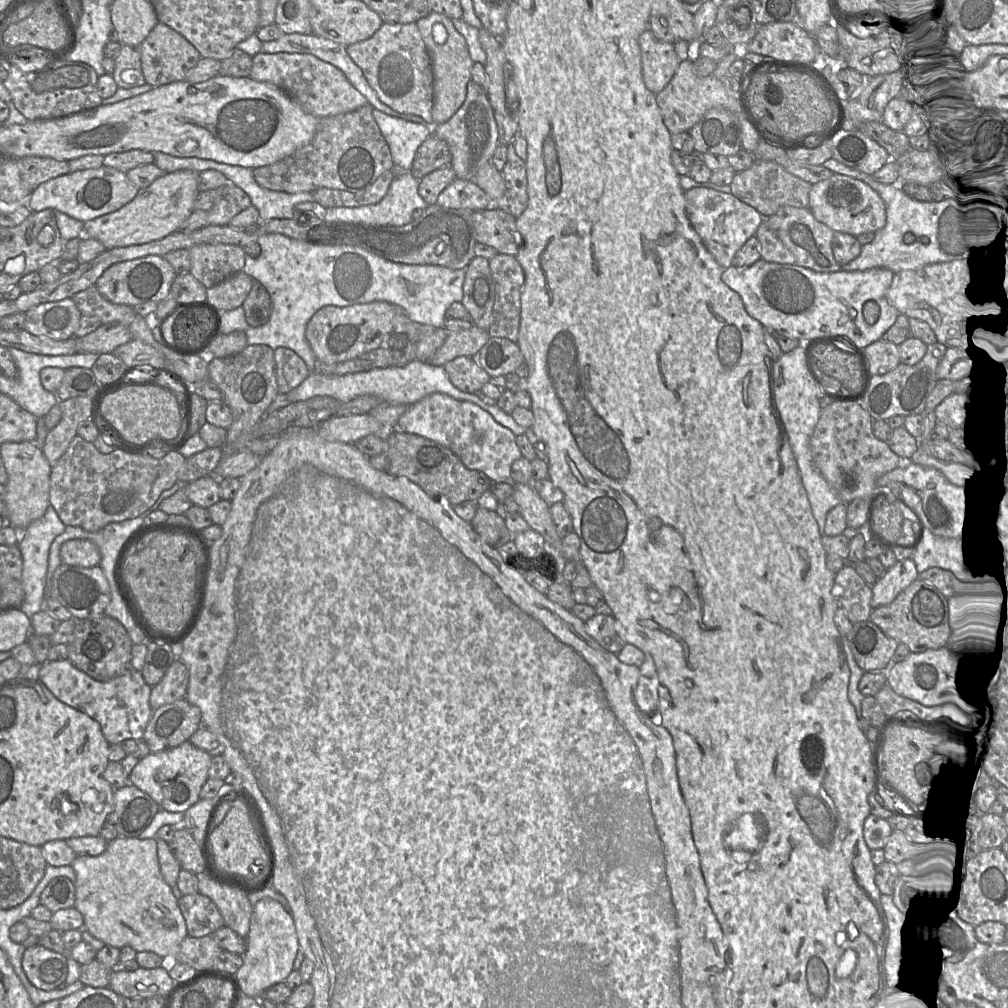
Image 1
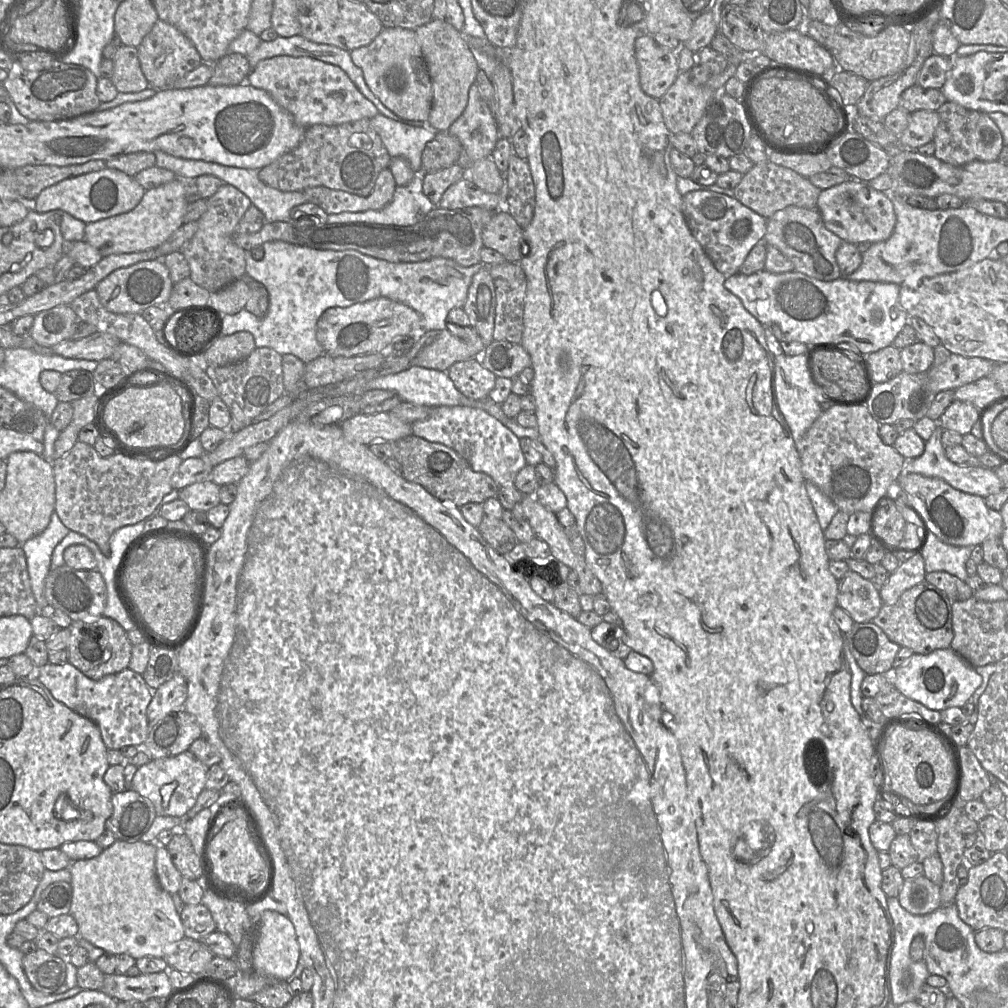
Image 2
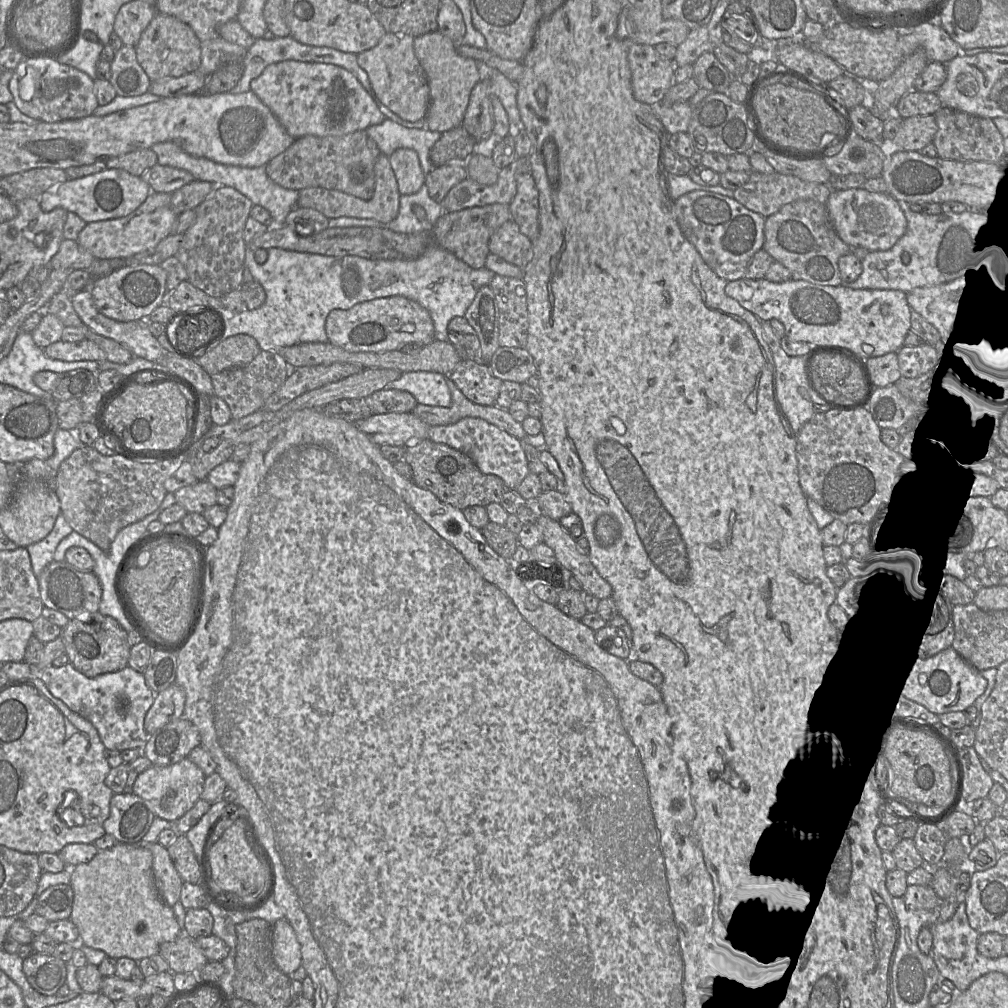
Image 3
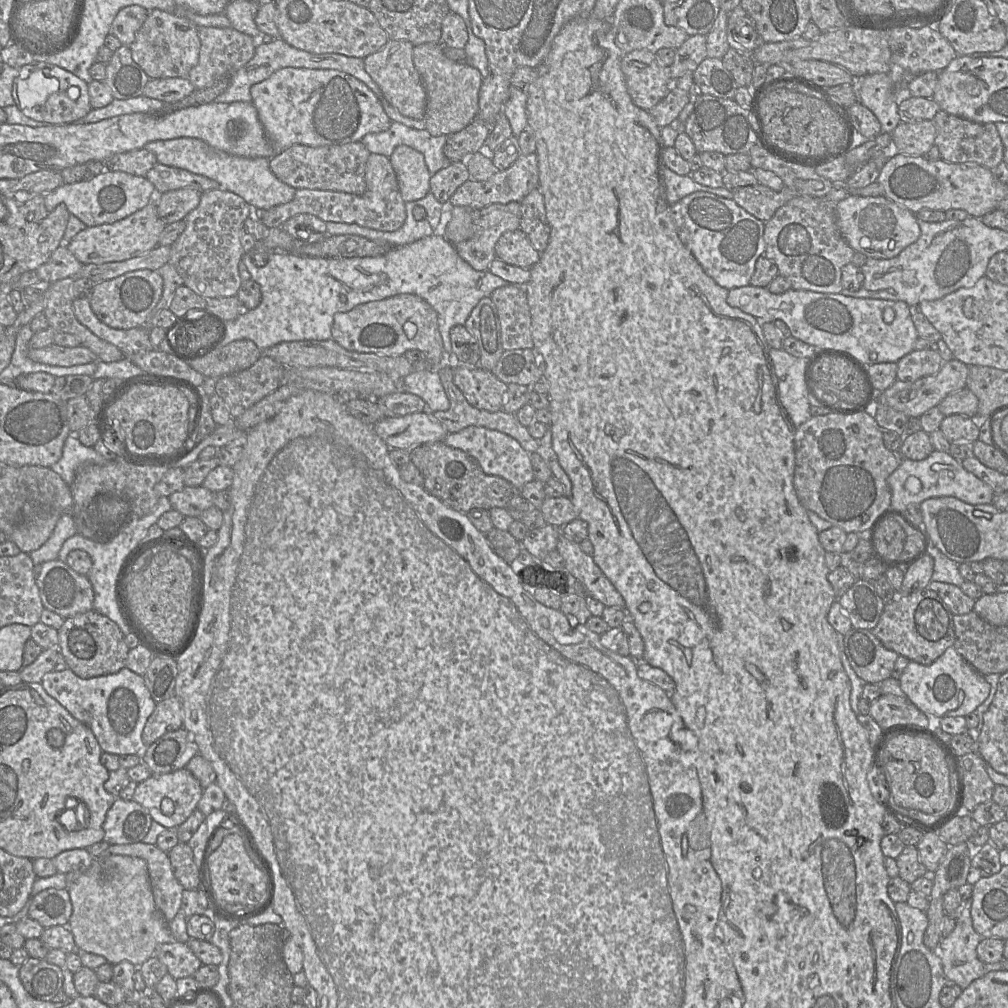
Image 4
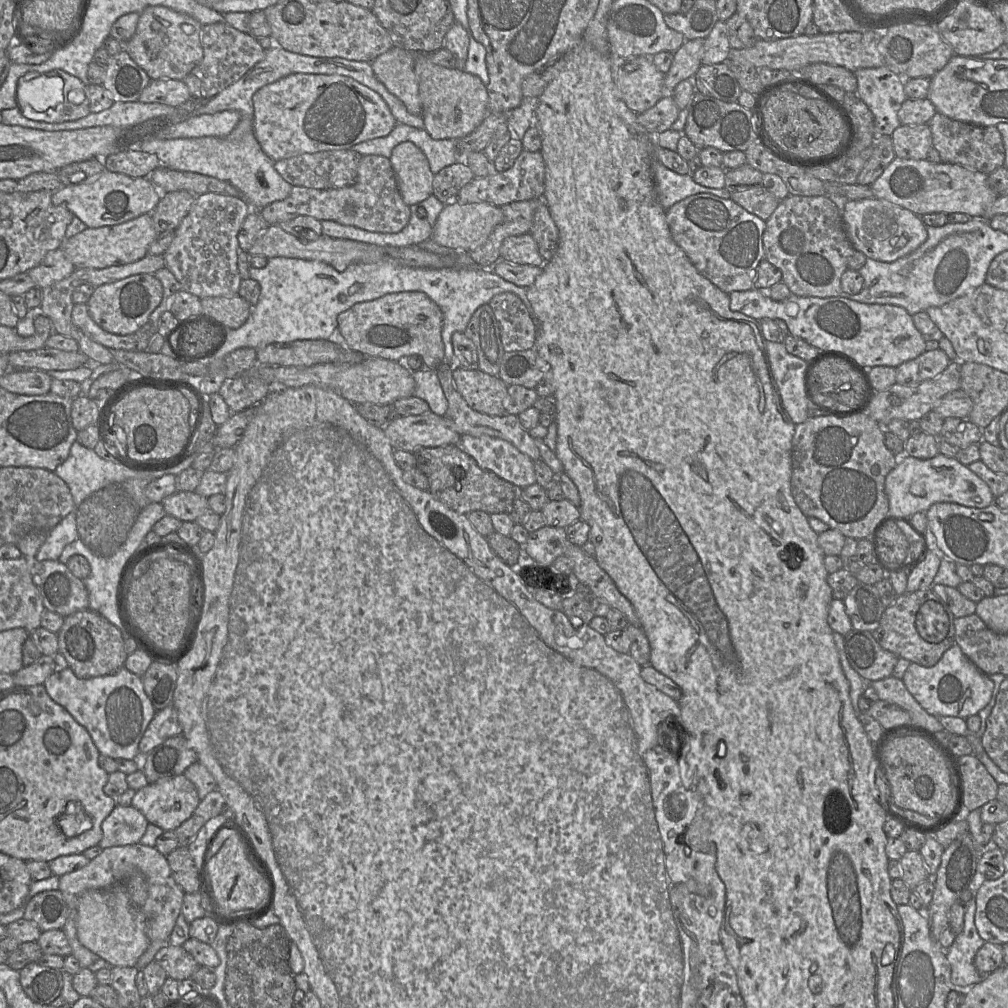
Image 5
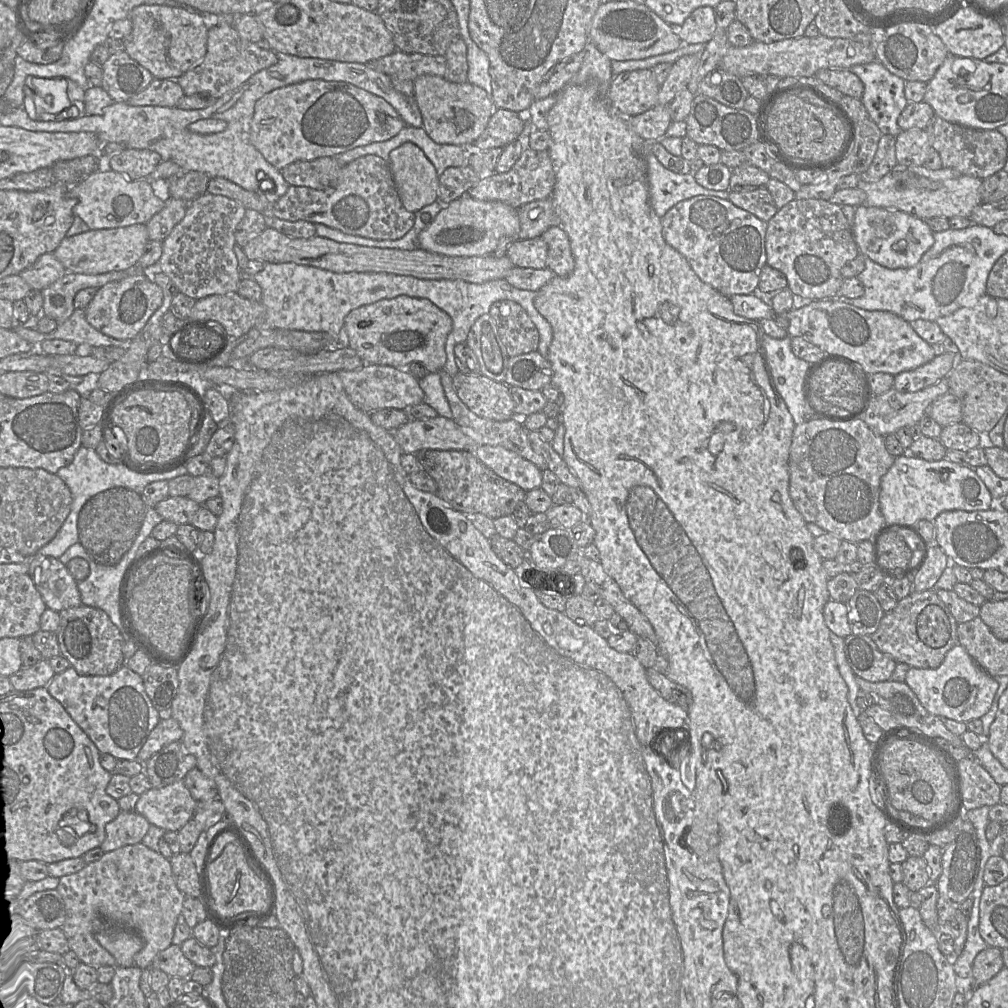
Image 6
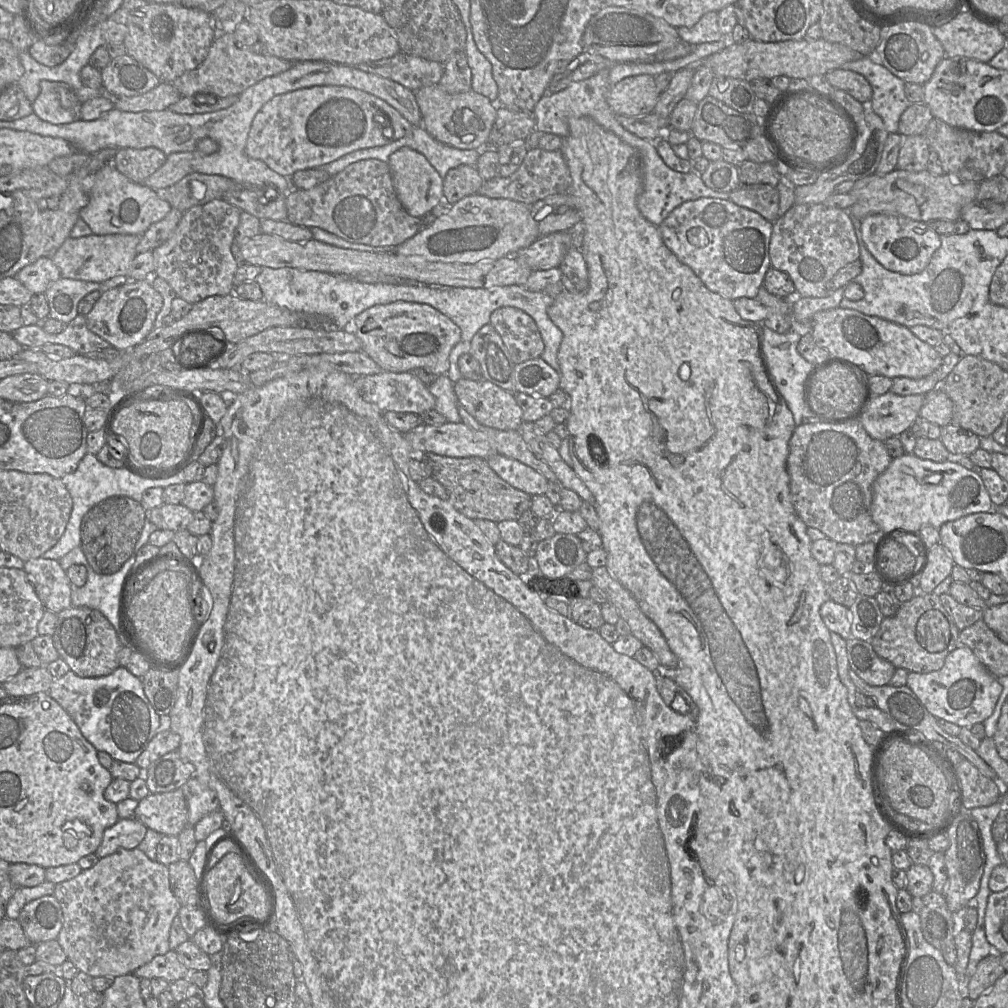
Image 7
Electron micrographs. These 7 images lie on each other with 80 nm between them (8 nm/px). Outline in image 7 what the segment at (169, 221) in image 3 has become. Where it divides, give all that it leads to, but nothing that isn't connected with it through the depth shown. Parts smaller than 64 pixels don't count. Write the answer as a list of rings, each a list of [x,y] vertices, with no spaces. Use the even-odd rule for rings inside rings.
[[[95,235],[80,238],[68,237],[51,257],[62,278],[102,283],[111,278],[126,276],[129,267],[137,255],[138,235]]]

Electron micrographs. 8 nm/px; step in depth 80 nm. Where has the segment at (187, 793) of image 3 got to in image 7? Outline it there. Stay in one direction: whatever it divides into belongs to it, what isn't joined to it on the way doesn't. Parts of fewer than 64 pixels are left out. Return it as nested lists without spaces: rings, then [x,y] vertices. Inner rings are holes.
[[[182,789],[149,793],[138,801],[134,817],[160,834],[178,836],[188,825],[188,805]]]

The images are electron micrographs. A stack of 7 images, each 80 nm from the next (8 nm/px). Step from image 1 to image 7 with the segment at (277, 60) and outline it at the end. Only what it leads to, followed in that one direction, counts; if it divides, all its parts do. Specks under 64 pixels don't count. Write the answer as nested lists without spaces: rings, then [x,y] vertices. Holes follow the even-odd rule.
[[[314,86],[268,101],[253,119],[245,153],[291,178],[299,170],[318,168],[353,151],[401,139],[413,127],[398,110],[372,94],[346,86]]]

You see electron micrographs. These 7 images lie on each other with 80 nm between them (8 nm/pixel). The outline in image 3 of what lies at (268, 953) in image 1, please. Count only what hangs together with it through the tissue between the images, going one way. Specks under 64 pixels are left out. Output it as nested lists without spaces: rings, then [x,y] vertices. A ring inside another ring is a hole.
[[[285,918],[273,923],[272,956],[278,968],[288,976],[301,965],[300,944],[294,929]]]

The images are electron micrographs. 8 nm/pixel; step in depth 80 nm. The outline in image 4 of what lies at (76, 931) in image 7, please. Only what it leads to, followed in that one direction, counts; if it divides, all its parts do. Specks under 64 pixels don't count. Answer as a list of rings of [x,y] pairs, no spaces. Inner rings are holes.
[[[136,842],[130,844],[110,845],[106,855],[124,855],[139,857],[146,861],[151,889],[157,908],[167,921],[178,913],[182,902],[183,886],[174,875],[167,852],[156,844]]]

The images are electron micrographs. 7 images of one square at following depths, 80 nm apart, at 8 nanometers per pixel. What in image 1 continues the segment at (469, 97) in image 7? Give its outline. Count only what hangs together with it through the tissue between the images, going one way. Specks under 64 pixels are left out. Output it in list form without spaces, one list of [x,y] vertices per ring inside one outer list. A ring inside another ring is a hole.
[[[431,11],[416,22],[422,40],[429,53],[433,72],[432,119],[436,124],[448,121],[462,106],[471,80],[471,59],[465,38],[456,30],[449,17]]]

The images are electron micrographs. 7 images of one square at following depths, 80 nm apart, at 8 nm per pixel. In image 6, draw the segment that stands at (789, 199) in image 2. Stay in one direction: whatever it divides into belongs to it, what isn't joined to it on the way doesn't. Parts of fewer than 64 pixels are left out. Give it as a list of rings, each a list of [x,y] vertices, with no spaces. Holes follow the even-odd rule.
[[[766,187],[754,190],[729,192],[729,199],[735,206],[750,212],[760,220],[768,222],[778,211]]]

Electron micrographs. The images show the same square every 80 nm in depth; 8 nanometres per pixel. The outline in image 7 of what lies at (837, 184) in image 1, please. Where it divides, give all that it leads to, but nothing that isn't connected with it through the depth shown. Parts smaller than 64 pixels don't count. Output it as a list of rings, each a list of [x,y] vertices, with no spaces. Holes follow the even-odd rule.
[[[873,214],[861,221],[861,236],[867,250],[887,270],[911,275],[921,272],[941,245],[941,236],[925,222],[906,217]]]

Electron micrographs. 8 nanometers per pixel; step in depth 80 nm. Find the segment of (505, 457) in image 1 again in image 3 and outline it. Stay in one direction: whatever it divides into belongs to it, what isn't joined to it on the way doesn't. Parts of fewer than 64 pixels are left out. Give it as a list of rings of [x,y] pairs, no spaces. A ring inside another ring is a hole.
[[[465,417],[453,424],[430,426],[427,439],[466,454],[482,473],[498,476],[506,488],[516,489],[530,472],[522,442],[481,418]]]

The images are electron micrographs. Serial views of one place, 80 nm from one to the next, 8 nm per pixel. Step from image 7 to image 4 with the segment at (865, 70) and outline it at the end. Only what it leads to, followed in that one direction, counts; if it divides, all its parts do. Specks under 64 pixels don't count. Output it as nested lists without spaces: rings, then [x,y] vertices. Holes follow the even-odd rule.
[[[875,73],[856,78],[858,101],[879,120],[881,132],[890,133],[900,123],[899,96],[889,73]]]

